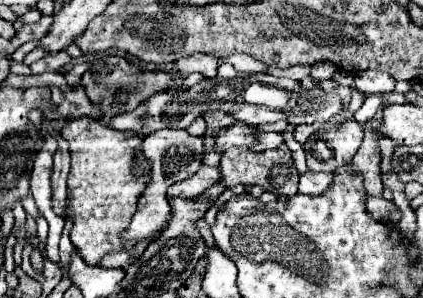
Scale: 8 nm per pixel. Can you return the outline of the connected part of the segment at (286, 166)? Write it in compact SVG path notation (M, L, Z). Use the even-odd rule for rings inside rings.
M283 145L277 149L269 149L269 151L261 151L255 153L247 147L231 147L221 155L221 179L217 181L219 185L231 189L235 185L261 185L265 191L277 193L281 197L293 197L297 195L297 183L299 183L299 173L295 169L293 163L293 155L291 151Z

